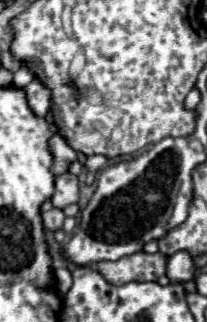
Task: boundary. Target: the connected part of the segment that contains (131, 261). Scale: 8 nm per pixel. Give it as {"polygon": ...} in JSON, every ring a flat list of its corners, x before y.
{"polygon":[[144,251,132,257,120,257,120,261,100,261,96,271,112,285,124,285,128,281,158,281,166,273,166,257,162,253,148,255]]}

